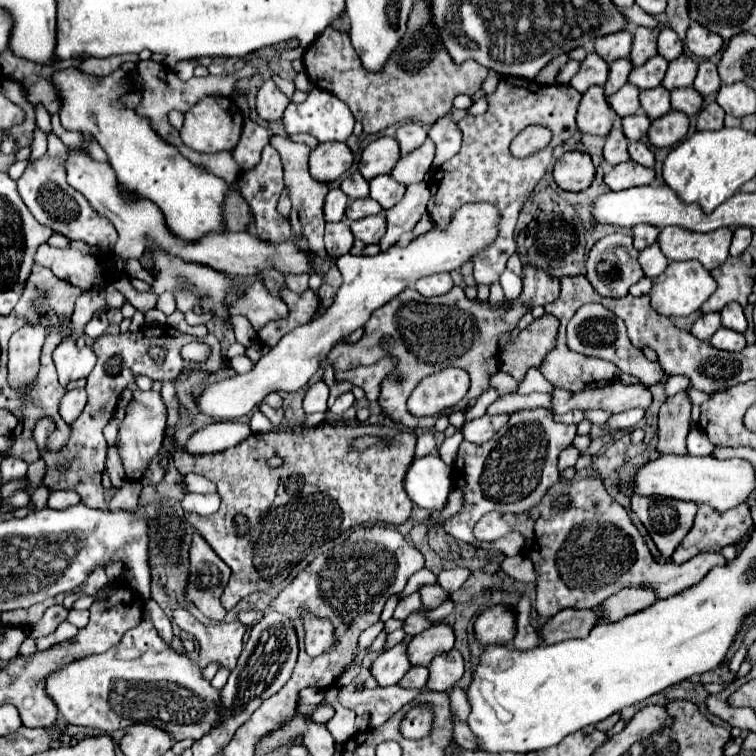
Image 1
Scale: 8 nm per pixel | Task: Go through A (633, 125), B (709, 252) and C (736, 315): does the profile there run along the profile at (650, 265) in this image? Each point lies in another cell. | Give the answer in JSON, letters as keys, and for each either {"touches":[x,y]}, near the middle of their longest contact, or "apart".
{"A":"apart","B":{"touches":[663,252]},"C":"apart"}

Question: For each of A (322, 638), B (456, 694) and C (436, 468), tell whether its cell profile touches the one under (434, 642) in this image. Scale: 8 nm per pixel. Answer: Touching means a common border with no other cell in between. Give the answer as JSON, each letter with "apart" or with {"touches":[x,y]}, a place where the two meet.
{"A":"apart","B":"apart","C":"apart"}

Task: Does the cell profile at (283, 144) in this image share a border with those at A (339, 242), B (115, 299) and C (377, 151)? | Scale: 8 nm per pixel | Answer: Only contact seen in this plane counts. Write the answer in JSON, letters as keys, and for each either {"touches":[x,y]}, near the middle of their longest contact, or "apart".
{"A":{"touches":[323,239]},"B":"apart","C":"apart"}

